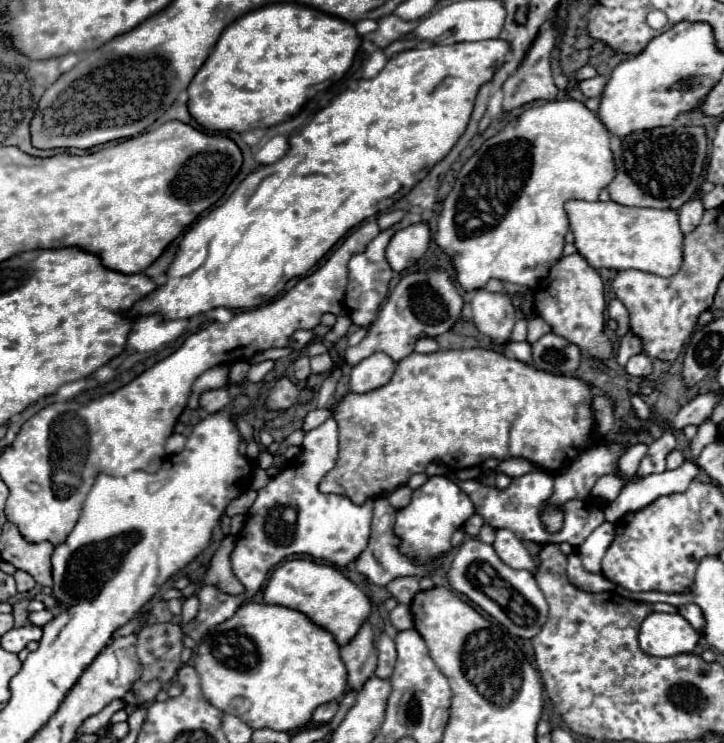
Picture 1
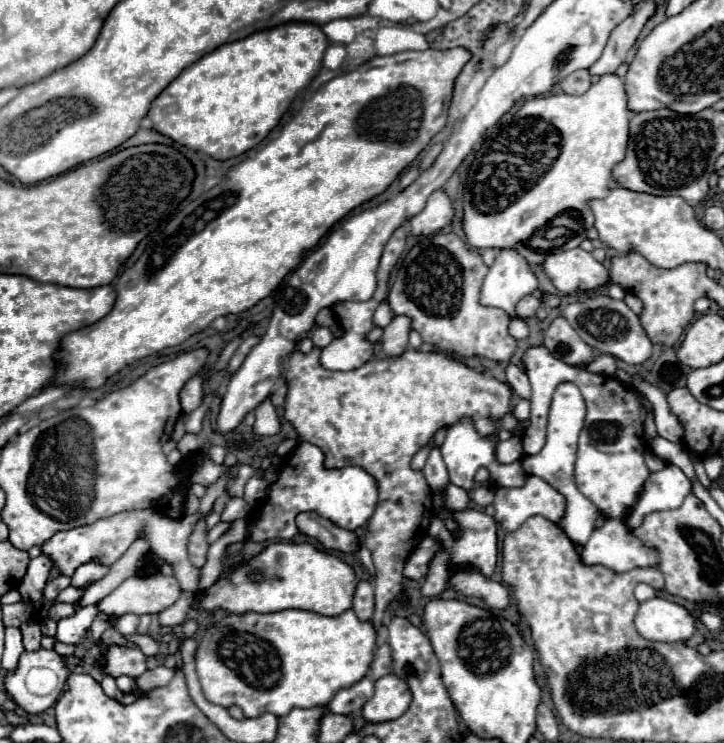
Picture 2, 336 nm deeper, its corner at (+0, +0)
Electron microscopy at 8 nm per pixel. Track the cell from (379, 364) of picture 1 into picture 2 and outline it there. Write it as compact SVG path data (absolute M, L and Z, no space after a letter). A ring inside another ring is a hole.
M395 315L393 321L383 329L383 353L387 357L395 357L405 351L409 343L409 331L411 331L411 317L405 315Z

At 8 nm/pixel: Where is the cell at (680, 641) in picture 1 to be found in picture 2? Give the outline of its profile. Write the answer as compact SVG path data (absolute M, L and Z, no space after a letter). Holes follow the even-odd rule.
M653 597L639 605L635 615L635 627L639 635L649 641L687 641L695 631L693 615L679 603Z

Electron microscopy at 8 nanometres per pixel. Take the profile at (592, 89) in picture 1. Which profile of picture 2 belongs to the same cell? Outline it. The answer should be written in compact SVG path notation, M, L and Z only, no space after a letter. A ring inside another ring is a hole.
M587 69L575 71L575 73L571 73L569 77L565 77L565 79L559 83L559 87L561 87L563 93L581 95L581 93L585 93L585 91L591 87L591 75L589 75Z

